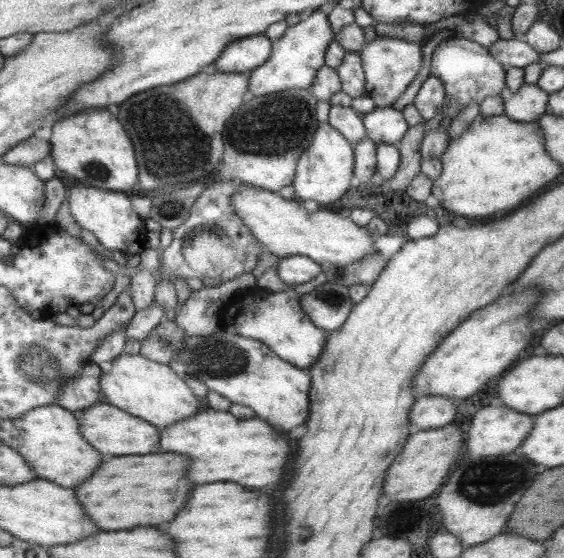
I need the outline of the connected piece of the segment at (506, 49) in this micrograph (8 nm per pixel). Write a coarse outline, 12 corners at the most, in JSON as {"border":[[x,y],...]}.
{"border":[[500,38],[488,48],[504,67],[540,63],[542,54],[524,38]]}

